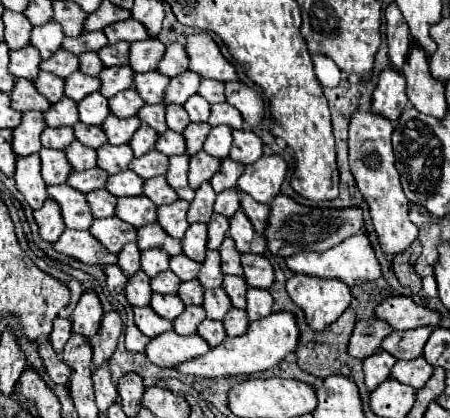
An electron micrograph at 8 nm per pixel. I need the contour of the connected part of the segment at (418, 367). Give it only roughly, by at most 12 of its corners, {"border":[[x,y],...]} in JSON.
{"border":[[424,357],[396,361],[390,377],[422,389],[432,365]]}

